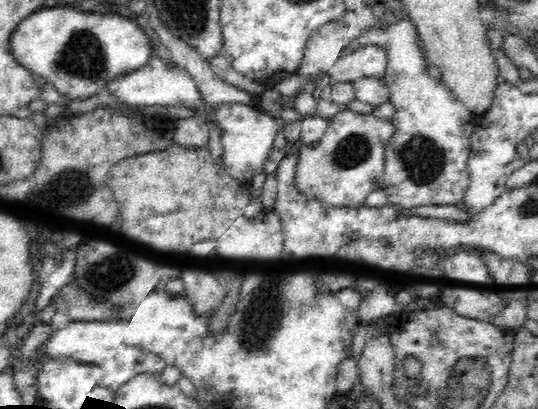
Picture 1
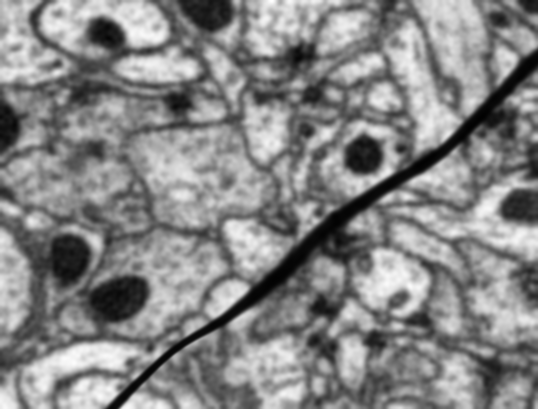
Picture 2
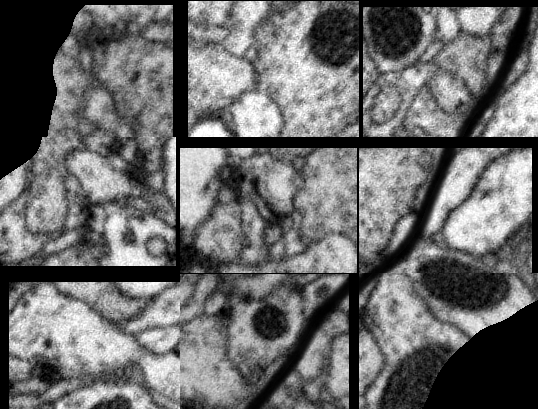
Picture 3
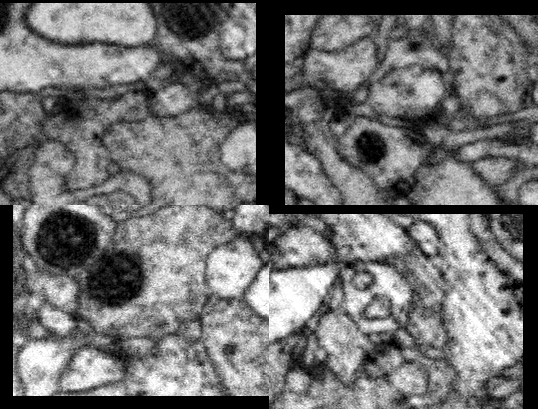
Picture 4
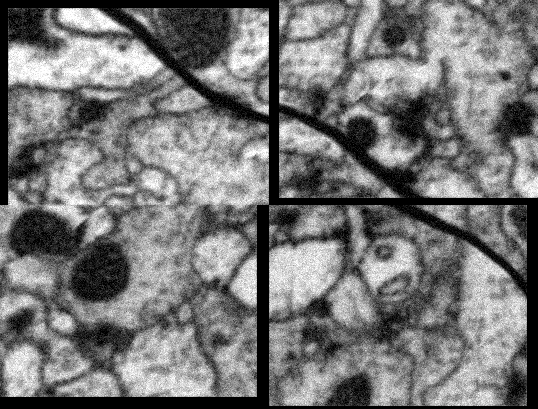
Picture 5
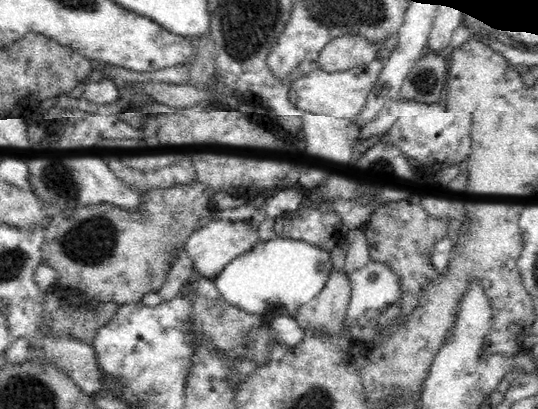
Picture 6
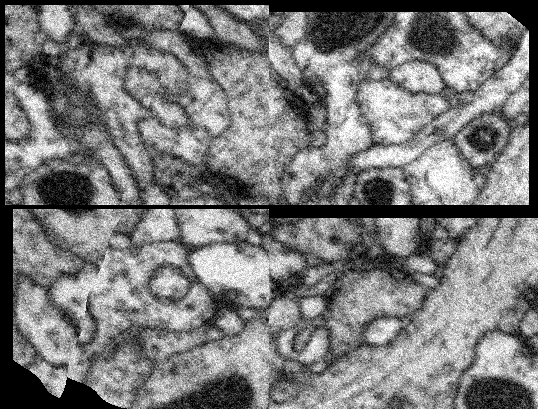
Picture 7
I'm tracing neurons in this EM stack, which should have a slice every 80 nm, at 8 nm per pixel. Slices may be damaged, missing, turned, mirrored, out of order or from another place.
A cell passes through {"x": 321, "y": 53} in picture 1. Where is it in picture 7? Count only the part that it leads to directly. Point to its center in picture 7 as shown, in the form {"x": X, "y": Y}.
{"x": 422, "y": 77}

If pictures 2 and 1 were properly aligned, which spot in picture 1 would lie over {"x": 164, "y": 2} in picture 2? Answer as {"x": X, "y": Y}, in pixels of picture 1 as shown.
{"x": 147, "y": 17}

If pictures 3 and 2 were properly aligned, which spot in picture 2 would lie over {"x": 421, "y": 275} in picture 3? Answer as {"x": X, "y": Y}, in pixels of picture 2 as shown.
{"x": 229, "y": 30}

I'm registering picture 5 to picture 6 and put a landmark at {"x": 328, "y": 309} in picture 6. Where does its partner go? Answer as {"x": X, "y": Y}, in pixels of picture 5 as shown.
{"x": 346, "y": 292}

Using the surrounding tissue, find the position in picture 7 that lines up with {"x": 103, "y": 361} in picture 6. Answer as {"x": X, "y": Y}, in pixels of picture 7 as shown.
{"x": 45, "y": 298}

